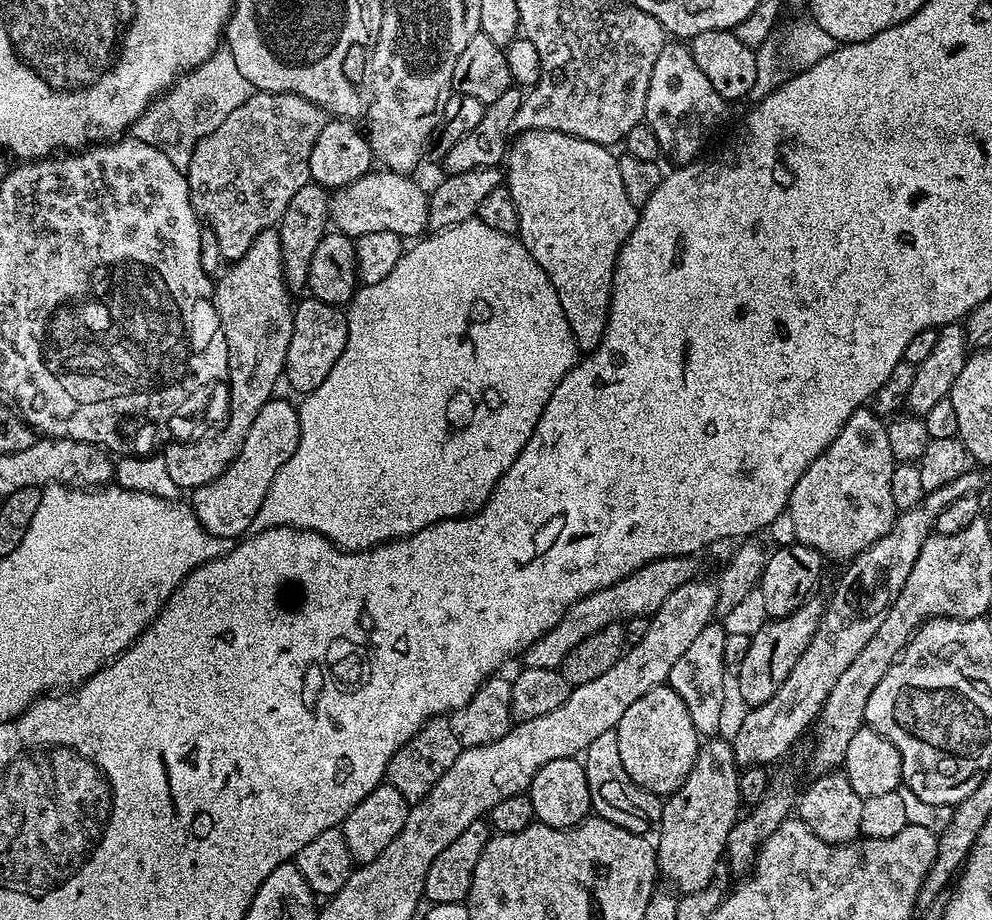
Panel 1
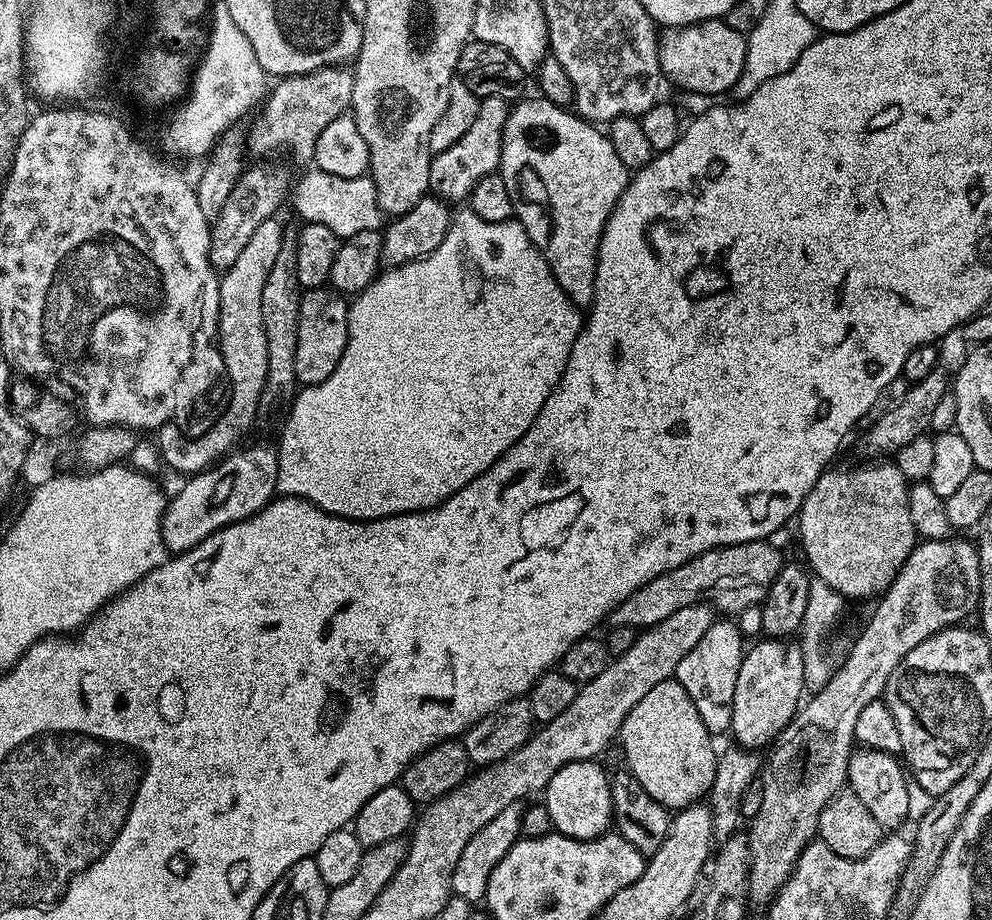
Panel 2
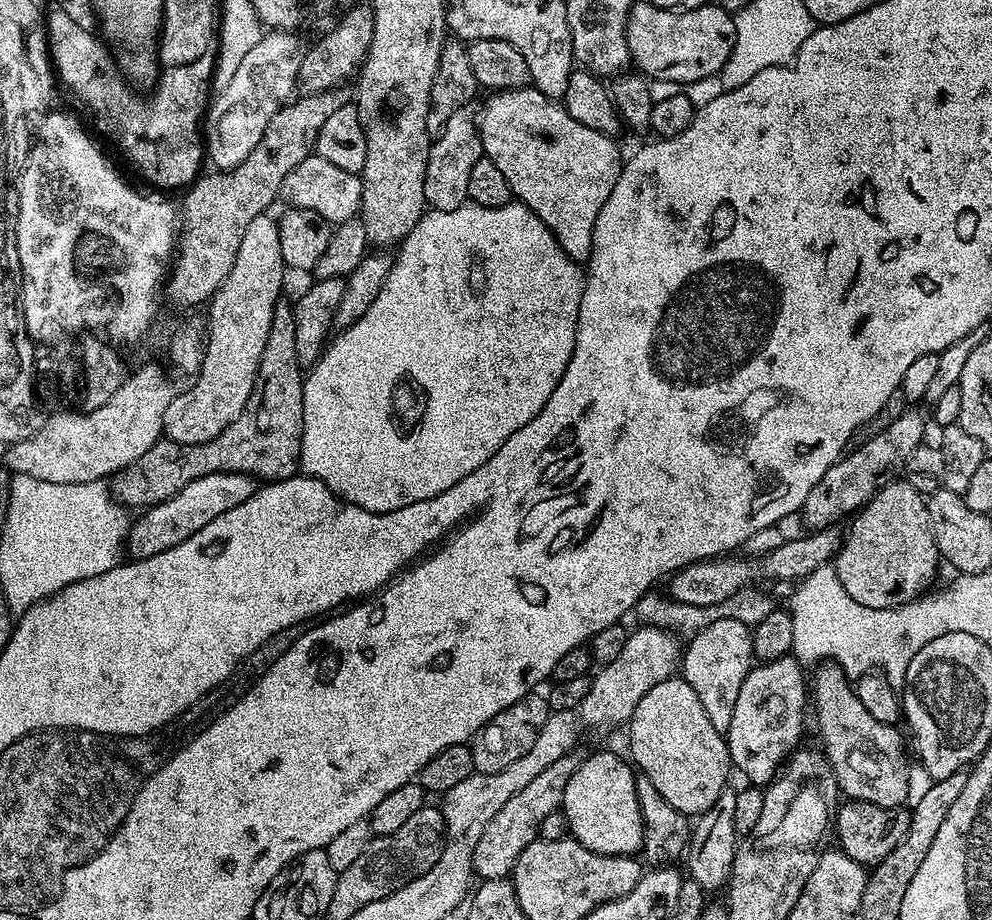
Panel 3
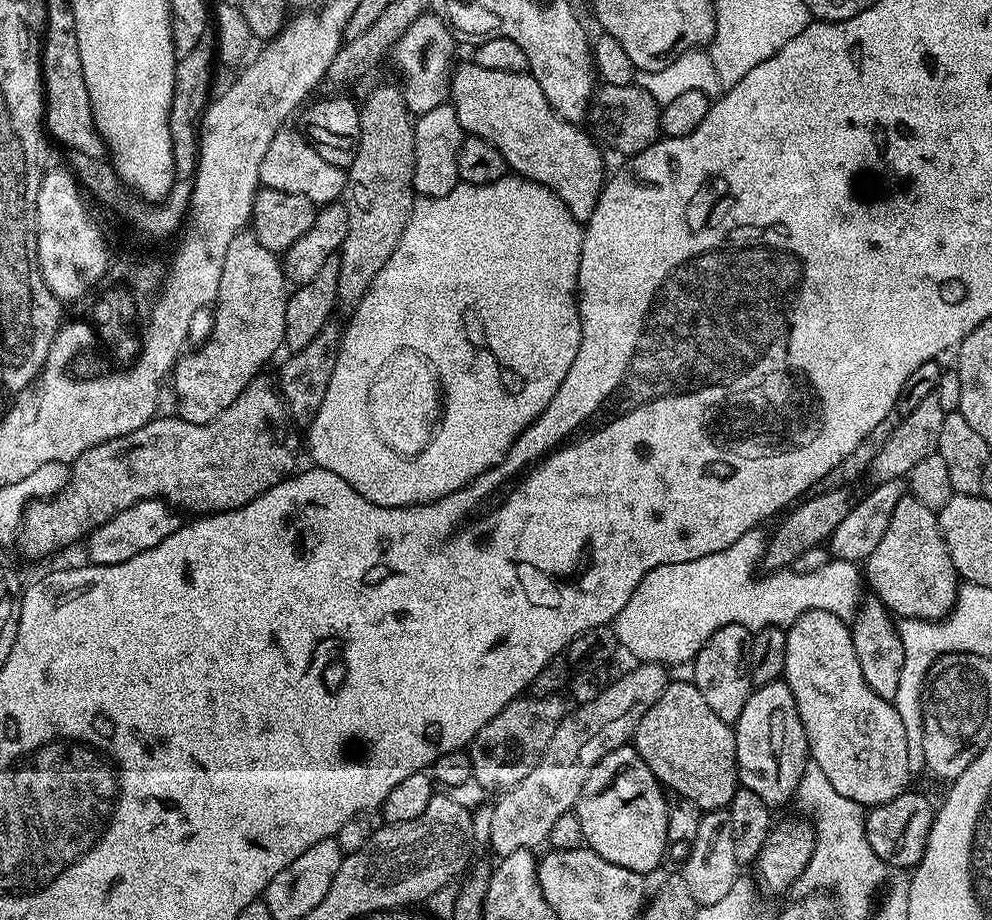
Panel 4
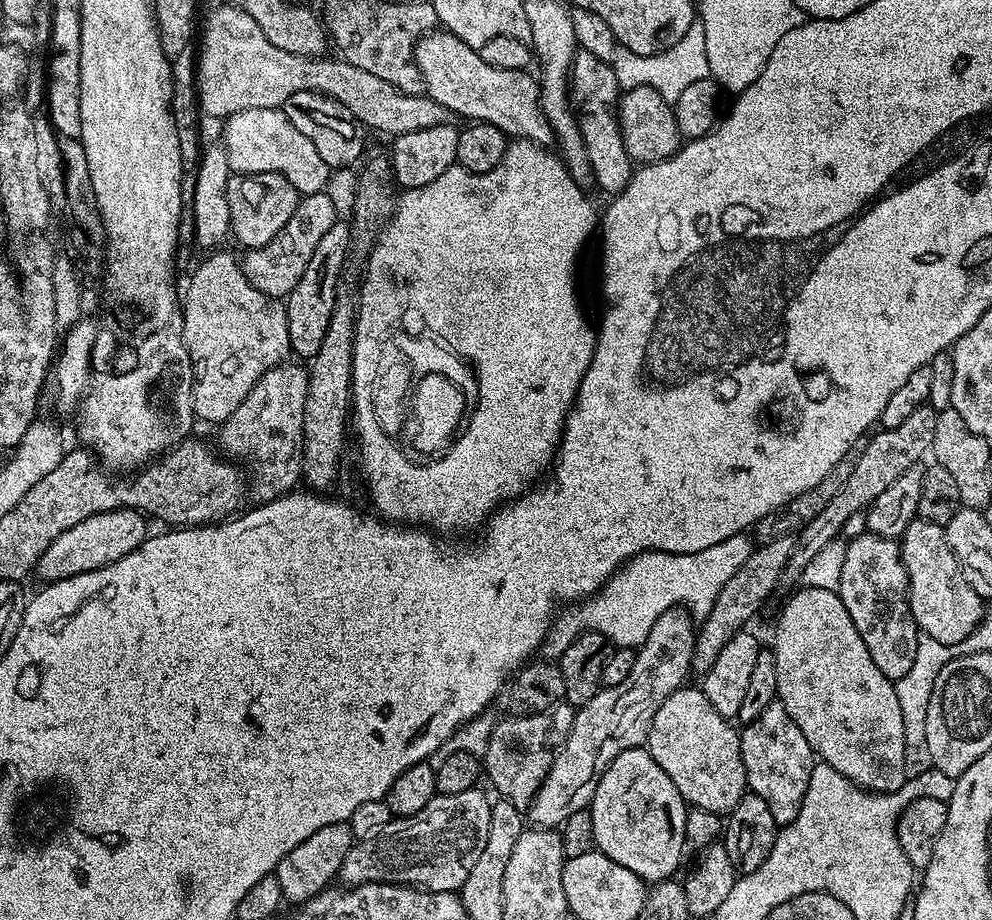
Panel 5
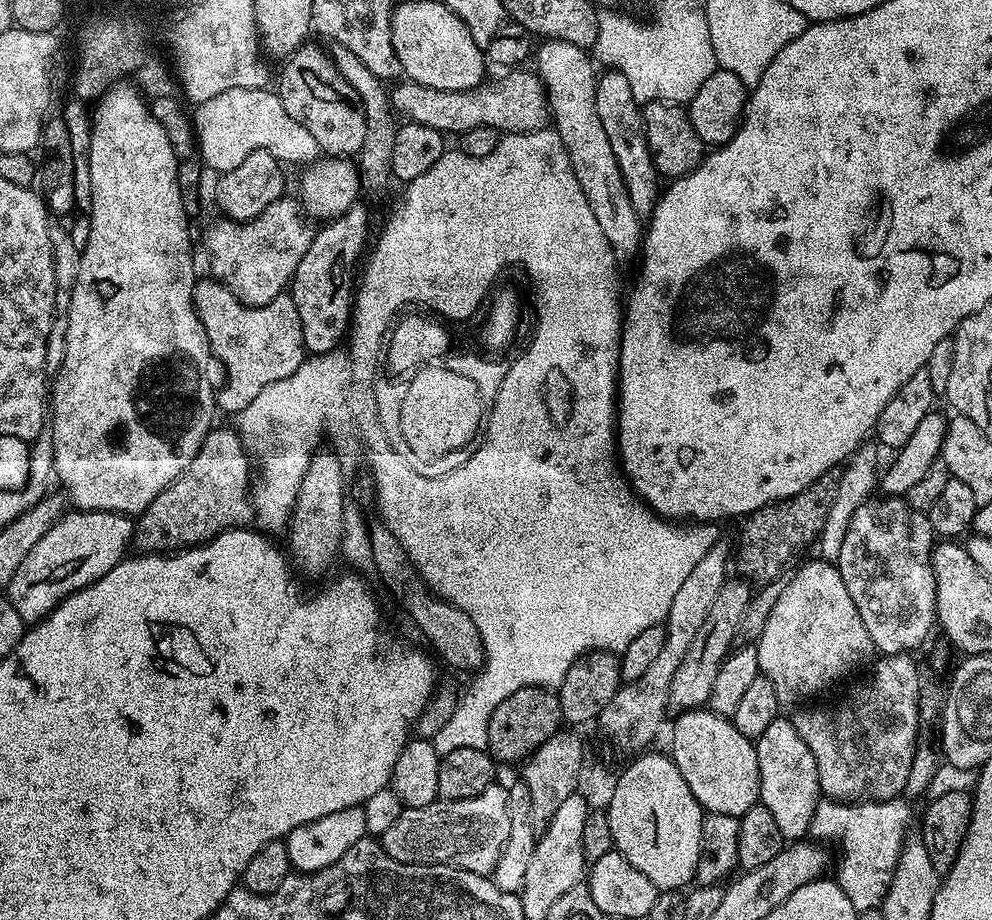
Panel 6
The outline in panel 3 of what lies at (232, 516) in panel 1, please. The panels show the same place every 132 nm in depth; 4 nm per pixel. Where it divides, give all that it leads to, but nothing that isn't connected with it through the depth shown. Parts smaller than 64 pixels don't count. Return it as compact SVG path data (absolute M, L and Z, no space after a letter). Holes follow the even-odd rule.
M233 472L206 474L206 478L190 482L190 486L182 486L178 495L143 509L137 515L140 517L131 521L126 541L127 555L132 560L145 560L154 554L162 554L162 550L170 550L170 546L178 546L178 542L186 542L190 534L198 534L198 530L214 522L218 514L226 514L226 510L242 506L246 498L256 493L257 487L257 481L253 477Z

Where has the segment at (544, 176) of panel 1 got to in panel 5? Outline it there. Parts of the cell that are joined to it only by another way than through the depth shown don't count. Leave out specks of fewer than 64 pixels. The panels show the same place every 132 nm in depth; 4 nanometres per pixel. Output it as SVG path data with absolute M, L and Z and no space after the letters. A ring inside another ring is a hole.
M433 30L416 43L416 64L422 70L424 92L434 98L434 102L442 102L451 110L453 117L465 116L468 122L479 122L498 126L504 135L517 140L529 140L545 146L553 143L552 127L540 105L540 85L535 75L528 70L498 70L486 62L482 62L477 49L466 46L462 38L458 38L450 30Z

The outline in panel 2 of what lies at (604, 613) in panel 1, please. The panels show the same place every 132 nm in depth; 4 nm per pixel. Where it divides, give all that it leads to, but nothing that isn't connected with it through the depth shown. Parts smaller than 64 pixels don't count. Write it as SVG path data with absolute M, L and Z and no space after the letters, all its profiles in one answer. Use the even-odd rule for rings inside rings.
M768 540L706 550L690 558L690 562L666 570L666 574L658 574L654 582L646 582L646 586L634 590L626 602L608 613L606 620L613 628L631 626L637 630L647 630L686 606L705 602L721 613L739 614L747 607L763 604L770 586L778 578L778 570L785 562L785 557L780 557L779 550Z

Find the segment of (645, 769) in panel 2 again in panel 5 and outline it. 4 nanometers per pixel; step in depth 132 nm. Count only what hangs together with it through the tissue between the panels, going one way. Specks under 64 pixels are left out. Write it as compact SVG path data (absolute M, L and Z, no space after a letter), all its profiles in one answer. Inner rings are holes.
M685 686L674 690L674 694L658 706L658 714L654 714L650 722L646 747L691 807L727 814L738 806L748 788L737 725L710 706L703 687Z

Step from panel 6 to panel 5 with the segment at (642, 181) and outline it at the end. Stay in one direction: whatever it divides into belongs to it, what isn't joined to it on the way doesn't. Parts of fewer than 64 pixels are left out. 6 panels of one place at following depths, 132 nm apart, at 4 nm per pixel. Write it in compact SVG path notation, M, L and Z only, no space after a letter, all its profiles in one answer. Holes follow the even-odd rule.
M577 51L572 63L570 77L570 95L573 109L580 121L582 142L586 142L586 156L590 158L591 179L607 194L626 190L632 181L634 165L626 154L622 142L618 105L622 95L613 65L607 60L594 58L594 54Z

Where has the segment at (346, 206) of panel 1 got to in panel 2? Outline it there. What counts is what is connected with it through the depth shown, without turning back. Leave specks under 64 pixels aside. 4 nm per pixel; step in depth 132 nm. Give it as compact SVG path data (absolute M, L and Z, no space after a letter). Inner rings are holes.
M313 167L300 181L295 181L290 192L290 204L296 207L304 224L321 224L341 238L362 234L362 230L377 230L381 227L382 213L378 206L378 194L371 175L358 178L338 178L338 174L326 174Z

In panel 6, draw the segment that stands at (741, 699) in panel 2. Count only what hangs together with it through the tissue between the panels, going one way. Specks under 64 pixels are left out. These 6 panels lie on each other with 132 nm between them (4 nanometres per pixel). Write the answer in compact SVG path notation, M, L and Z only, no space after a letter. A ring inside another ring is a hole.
M777 718L770 722L770 726L762 730L754 743L758 754L759 803L764 804L766 810L770 810L785 841L796 842L807 837L812 827L814 810L822 799L818 782L818 762L814 762L810 746L802 742L798 730L788 718Z

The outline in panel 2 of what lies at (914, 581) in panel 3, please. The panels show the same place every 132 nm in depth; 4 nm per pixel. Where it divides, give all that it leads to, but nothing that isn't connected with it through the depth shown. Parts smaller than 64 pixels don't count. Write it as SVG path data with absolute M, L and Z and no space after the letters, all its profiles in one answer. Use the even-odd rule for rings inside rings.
M895 462L868 464L865 468L836 467L829 467L822 473L800 507L798 521L800 520L800 544L804 547L803 559L811 575L826 582L826 586L830 586L838 595L845 598L853 596L856 600L863 596L876 598L888 591L892 579L900 573L900 567L918 543L908 505L910 482L904 477L902 470L898 470Z

